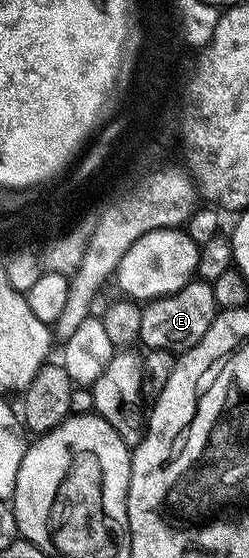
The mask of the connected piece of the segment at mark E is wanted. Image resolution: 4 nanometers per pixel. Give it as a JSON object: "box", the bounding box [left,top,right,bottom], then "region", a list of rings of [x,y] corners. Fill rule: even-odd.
{"box":[139,279,218,355],"region":[[[200,279],[188,281],[179,291],[166,297],[157,297],[142,308],[139,323],[140,344],[145,344],[146,350],[162,349],[180,355],[195,347],[195,343],[199,343],[203,335],[207,335],[207,327],[211,327],[218,312],[212,284]]]}

